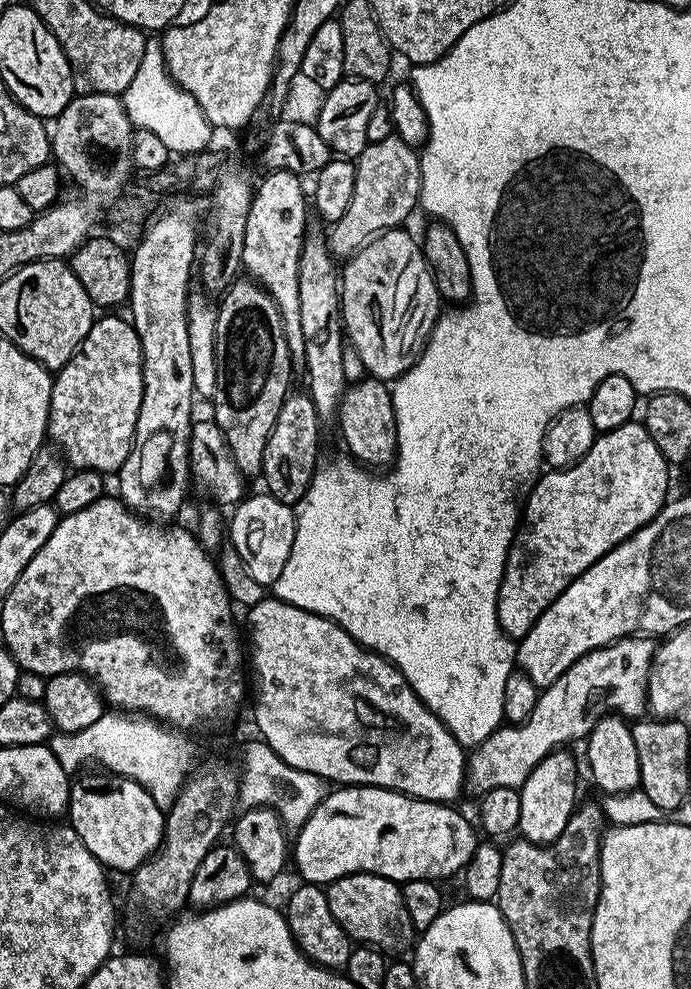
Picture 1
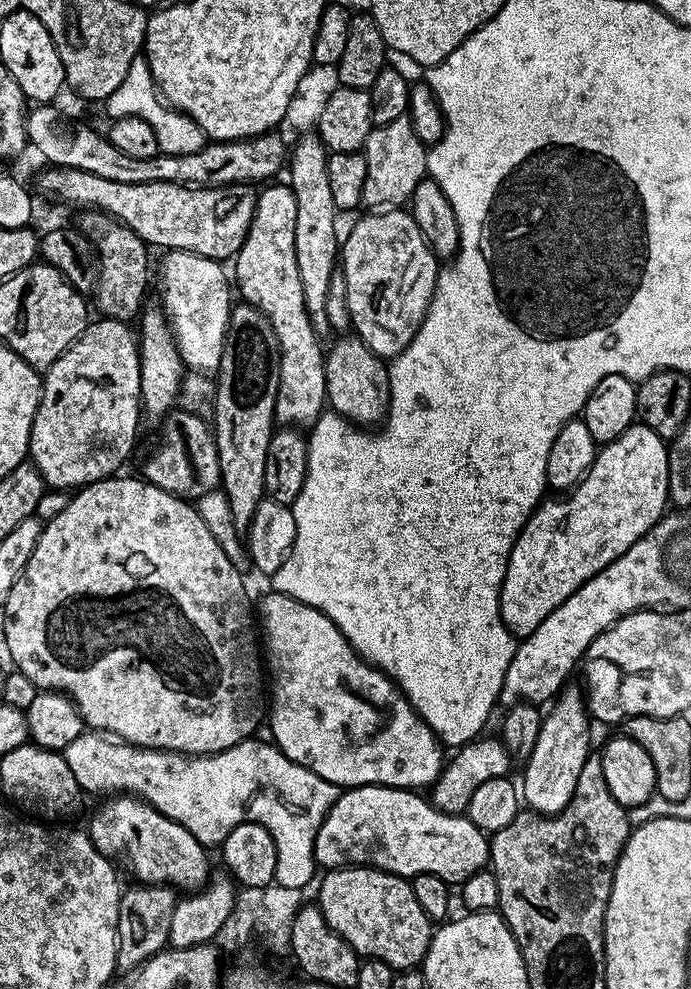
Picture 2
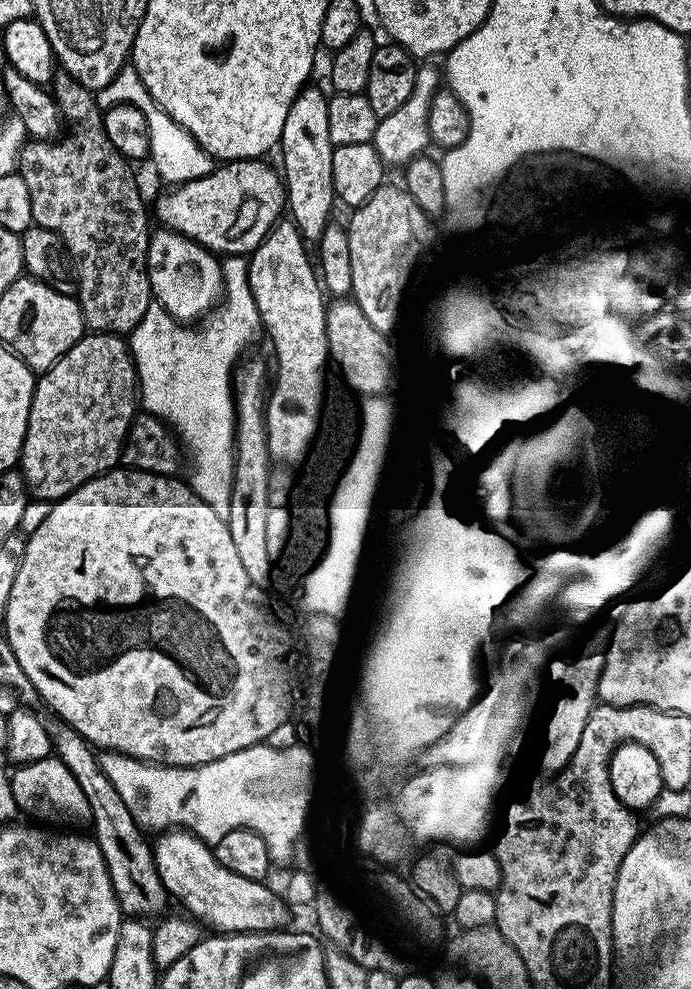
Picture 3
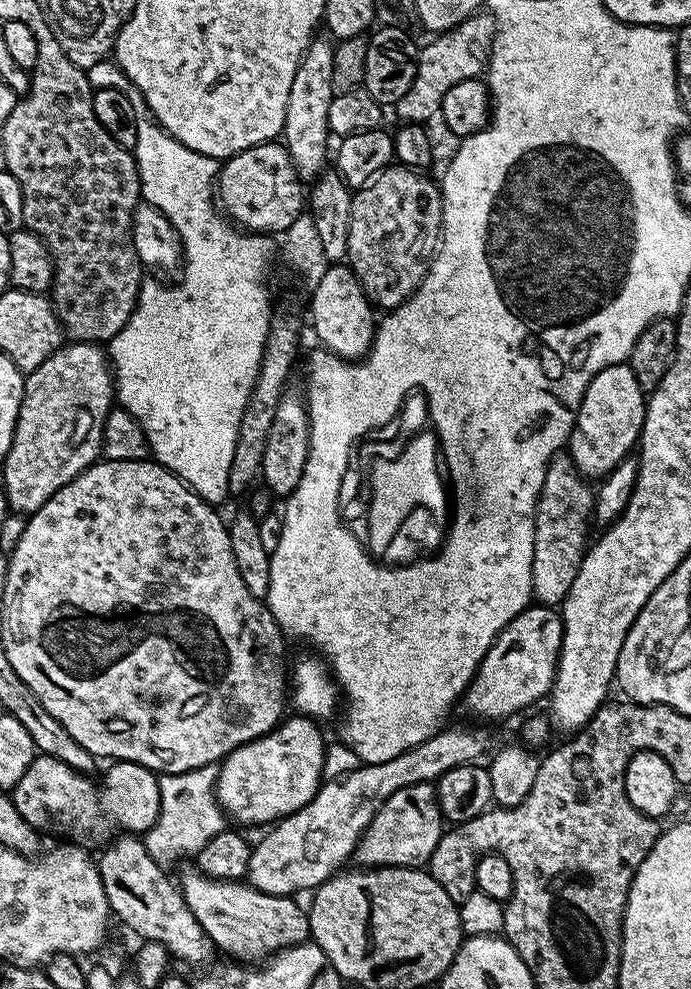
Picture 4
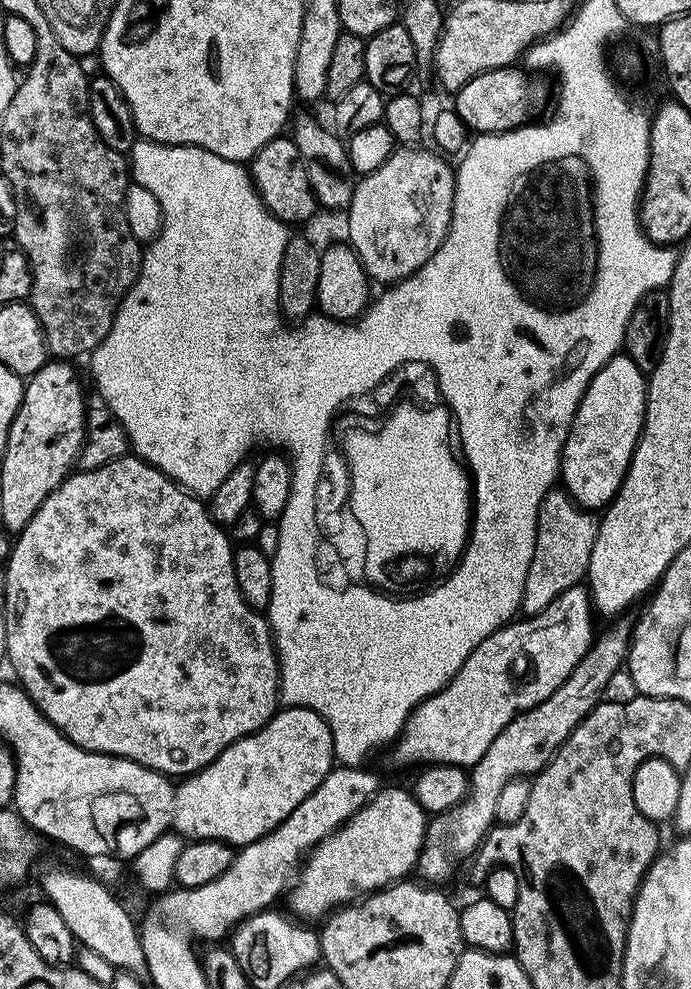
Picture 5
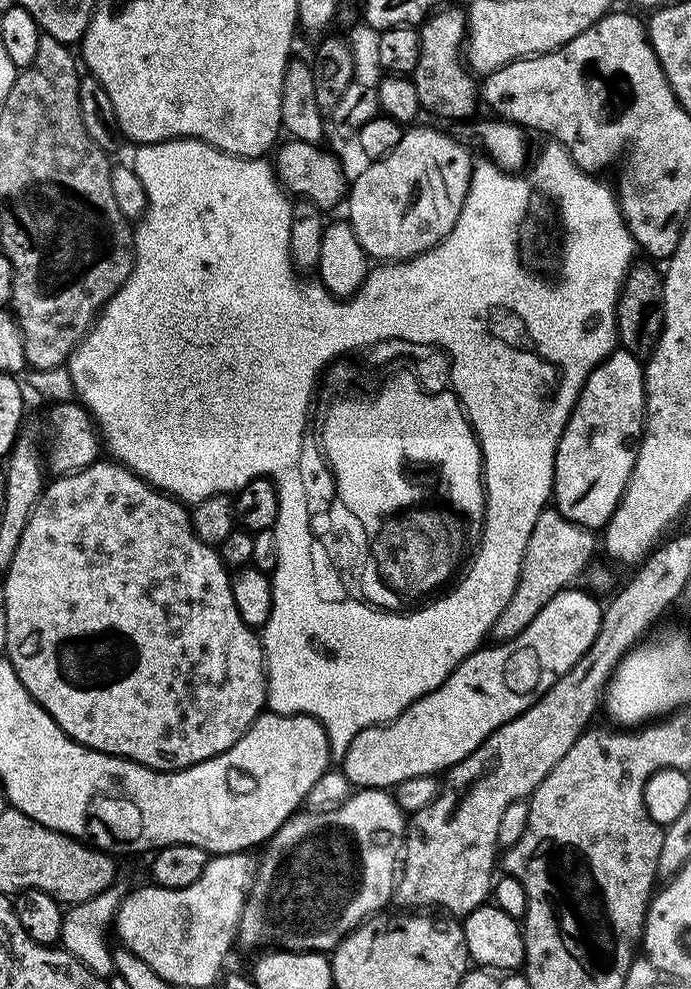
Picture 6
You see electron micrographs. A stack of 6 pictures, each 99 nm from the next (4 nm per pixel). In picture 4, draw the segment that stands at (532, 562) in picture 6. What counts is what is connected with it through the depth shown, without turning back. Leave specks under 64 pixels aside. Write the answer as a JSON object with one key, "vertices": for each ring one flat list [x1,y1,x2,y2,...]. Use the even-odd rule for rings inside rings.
{"vertices":[[557,454,553,456,546,470,546,478,542,482,540,497,536,503,536,525,534,526,534,562,532,563,532,594,535,603,540,606,563,605,568,596,570,586,574,586,574,578,584,561,584,553,589,547,588,516,594,512,594,488,576,469,571,455]]}

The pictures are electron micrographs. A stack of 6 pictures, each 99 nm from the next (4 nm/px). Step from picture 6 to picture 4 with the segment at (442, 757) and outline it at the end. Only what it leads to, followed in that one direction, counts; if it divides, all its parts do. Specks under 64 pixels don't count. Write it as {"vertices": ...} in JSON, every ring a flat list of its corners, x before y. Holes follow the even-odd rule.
{"vertices":[[529,606,519,612,496,636,476,667,462,704,480,720,504,720,549,695,556,683,556,661,564,637,561,613,552,606]]}

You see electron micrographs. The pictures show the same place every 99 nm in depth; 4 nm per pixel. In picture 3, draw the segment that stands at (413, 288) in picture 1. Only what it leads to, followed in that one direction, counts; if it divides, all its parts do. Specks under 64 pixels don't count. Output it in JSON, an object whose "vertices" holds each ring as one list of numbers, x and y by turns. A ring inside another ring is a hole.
{"vertices":[[382,186,370,194,365,204,351,213,346,224,350,248,350,273,353,279,351,299,366,314,366,322,381,334,400,320,404,303,408,300,408,287,424,260,428,248,430,218,410,198,407,188]]}

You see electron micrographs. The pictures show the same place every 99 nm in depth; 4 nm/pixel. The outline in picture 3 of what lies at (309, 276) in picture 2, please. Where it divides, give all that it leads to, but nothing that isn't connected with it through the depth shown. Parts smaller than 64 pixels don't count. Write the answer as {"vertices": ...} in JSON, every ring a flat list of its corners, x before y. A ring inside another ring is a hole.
{"vertices":[[305,86,301,88,294,102,290,106,290,114,286,114,286,126,282,126,278,153,280,160,284,163,282,167,282,179,284,181,284,194,286,197,286,212,293,224,300,231,305,241,316,242,323,234,329,223,328,215,332,212,334,205,334,193,332,190,332,167,334,166,334,147,330,138,330,122,326,119,328,113,329,97,324,96,320,88]]}

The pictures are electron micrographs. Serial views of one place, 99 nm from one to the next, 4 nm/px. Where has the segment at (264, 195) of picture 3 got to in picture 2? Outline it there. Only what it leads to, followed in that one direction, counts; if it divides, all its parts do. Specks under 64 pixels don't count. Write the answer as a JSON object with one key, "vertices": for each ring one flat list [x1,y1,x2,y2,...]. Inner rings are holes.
{"vertices":[[48,166,45,167,45,169,45,172,42,173,40,176,40,188,42,191,45,192,46,195,53,196,54,199,61,200,61,202,64,204,84,204,80,206,87,206,89,209,92,210,103,210,115,216,116,219,120,221,120,223,124,224,130,230,134,230,134,234,138,234,138,238,142,238,144,240,144,243,151,246,153,249,160,248,159,250,171,250,173,248,177,248,178,250,186,250,187,252,193,252,194,254,202,254,203,256,205,256,206,258,210,258,211,260,218,260,221,262,231,261,244,244,244,239,246,238,246,234,250,230,250,226,252,225,252,219,256,214,256,199,258,197,258,192,257,189,251,184,227,184,226,186,218,186,217,188,209,188,207,186,189,186,187,184,175,184,174,182,142,182,141,184,123,184,122,182,110,182,110,178,98,178,98,174,90,174,86,170,78,170,77,168,57,168,55,166]]}

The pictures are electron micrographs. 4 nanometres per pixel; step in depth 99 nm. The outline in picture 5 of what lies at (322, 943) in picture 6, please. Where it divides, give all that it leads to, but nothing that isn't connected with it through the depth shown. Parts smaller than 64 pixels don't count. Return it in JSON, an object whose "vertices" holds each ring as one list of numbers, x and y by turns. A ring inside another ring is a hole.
{"vertices":[[381,787,337,832,321,840,303,861,294,887,286,896,292,907,291,915,304,922,320,922,341,906,403,881,407,877,404,875,419,865,428,822,423,806,407,787]]}

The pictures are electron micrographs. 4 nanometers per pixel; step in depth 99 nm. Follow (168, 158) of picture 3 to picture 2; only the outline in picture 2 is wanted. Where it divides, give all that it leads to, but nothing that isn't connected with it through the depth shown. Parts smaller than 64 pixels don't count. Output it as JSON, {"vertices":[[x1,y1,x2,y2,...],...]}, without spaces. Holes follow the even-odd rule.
{"vertices":[[143,55,136,56,134,62,130,62,130,70,126,70,122,86,118,86,118,90,108,96,106,104,109,106,109,117,137,116,150,122,154,134,158,134,158,146,163,155,188,155,204,148,206,137,202,129,189,116,162,102,162,97,156,90,156,83,152,81,150,66]]}

